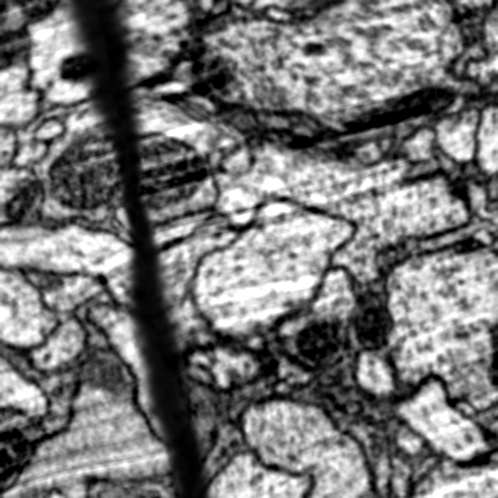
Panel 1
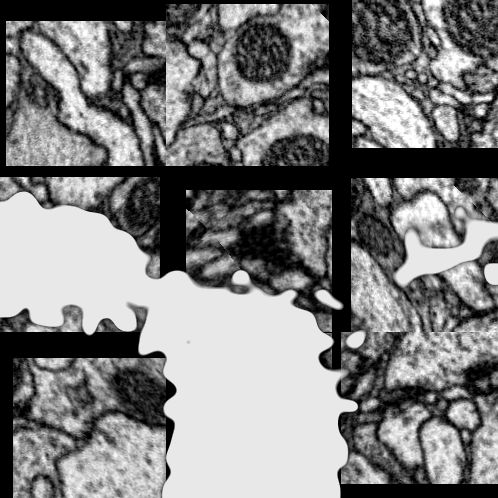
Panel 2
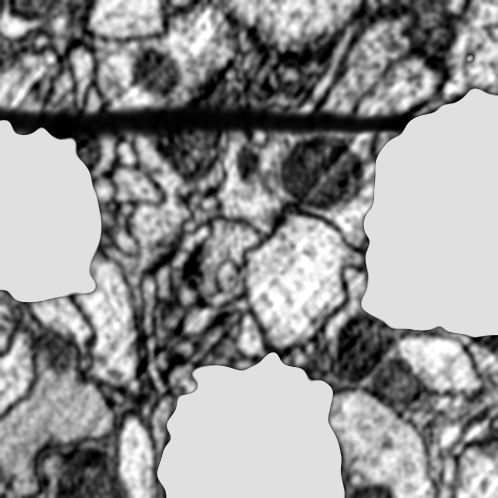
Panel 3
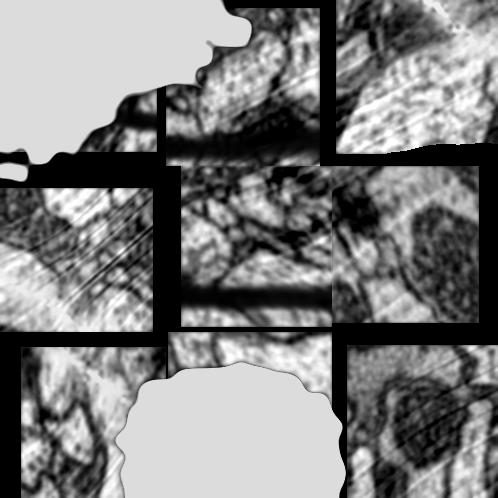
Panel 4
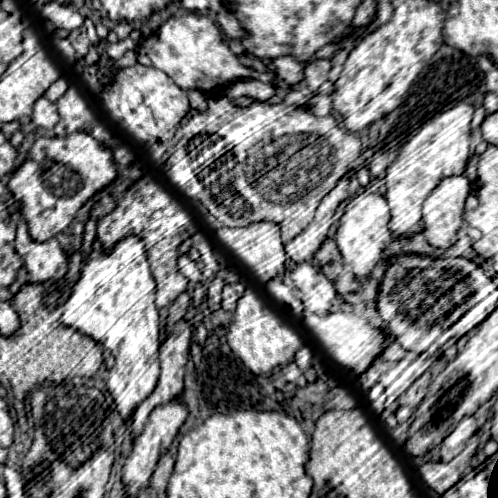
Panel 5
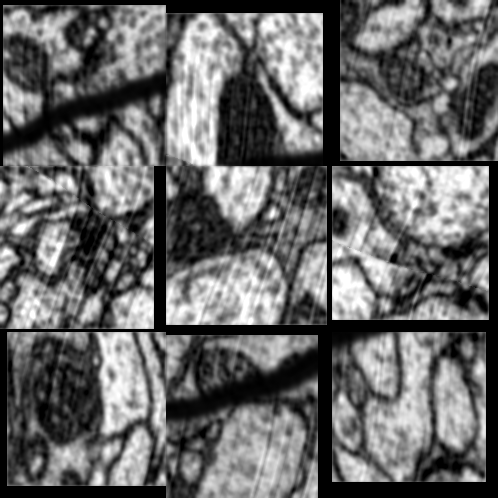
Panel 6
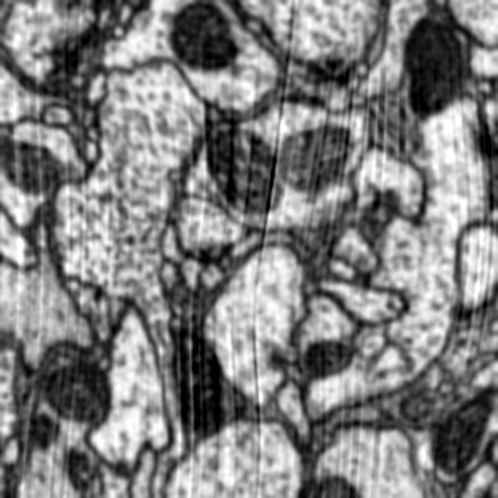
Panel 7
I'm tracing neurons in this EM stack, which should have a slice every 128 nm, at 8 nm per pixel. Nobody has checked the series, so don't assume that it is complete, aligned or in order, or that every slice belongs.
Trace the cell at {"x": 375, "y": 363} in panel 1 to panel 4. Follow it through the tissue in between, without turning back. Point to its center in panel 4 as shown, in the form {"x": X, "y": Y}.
{"x": 364, "y": 252}

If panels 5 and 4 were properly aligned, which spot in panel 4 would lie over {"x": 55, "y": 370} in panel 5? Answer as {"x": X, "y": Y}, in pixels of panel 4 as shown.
{"x": 414, "y": 362}

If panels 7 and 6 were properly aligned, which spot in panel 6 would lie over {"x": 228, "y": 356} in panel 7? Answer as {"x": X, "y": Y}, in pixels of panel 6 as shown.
{"x": 220, "y": 196}

